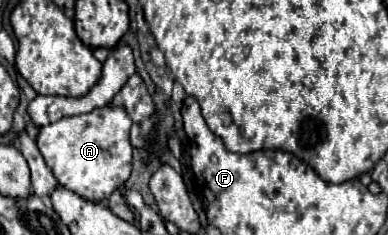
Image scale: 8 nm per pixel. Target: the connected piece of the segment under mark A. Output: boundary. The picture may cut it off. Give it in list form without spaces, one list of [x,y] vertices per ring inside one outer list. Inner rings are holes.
[[[97,108],[89,114],[61,118],[39,130],[37,146],[57,182],[85,200],[99,202],[121,188],[131,174],[131,120],[123,108]]]

